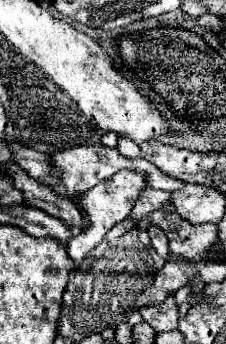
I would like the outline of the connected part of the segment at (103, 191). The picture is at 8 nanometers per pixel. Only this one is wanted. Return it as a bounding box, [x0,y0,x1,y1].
[66,170,146,266]

